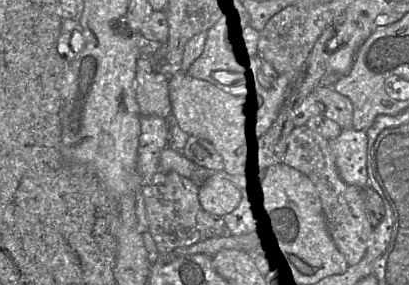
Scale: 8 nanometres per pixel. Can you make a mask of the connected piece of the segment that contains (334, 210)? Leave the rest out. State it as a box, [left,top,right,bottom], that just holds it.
[285,125,373,266]

